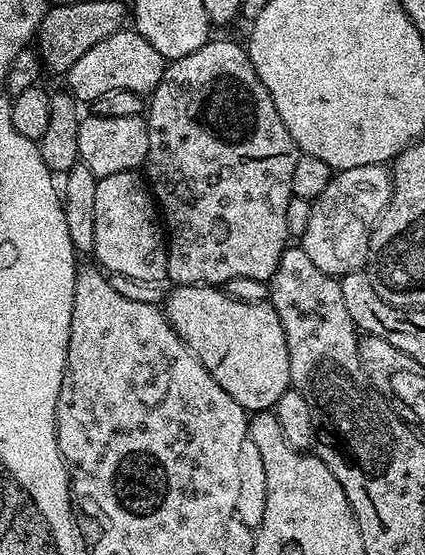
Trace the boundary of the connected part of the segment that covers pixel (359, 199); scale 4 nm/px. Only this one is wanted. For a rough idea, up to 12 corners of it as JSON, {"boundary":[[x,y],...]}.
{"boundary":[[385,165],[348,168],[300,239],[320,272],[361,270],[394,192]]}

